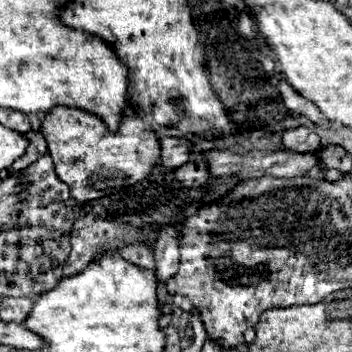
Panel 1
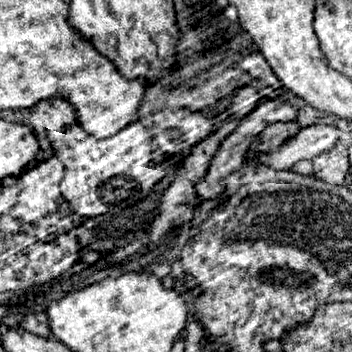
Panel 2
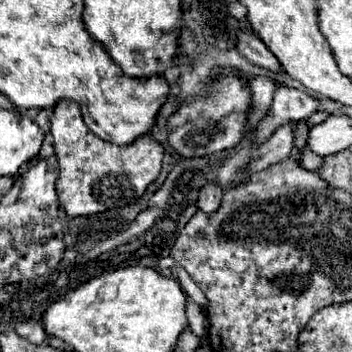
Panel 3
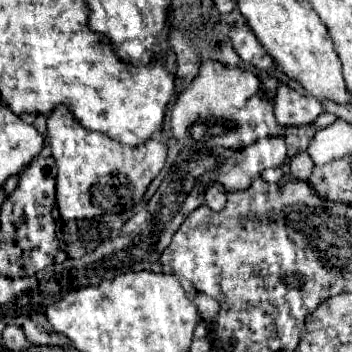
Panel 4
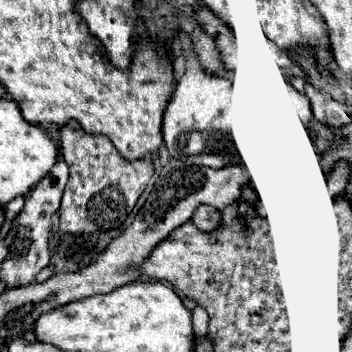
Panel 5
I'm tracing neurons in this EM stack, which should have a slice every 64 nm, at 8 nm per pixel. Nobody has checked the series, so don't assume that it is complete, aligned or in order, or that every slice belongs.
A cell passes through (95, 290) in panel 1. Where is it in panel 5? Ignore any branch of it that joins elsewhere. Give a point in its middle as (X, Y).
(153, 330)

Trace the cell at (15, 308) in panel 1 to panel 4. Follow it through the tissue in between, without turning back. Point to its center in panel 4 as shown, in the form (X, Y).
(36, 334)

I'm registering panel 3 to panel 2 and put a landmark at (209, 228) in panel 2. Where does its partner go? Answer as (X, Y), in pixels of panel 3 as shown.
(197, 233)

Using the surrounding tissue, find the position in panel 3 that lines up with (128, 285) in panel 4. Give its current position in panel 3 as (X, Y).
(132, 279)

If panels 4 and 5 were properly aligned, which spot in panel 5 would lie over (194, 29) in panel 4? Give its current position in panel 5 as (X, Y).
(180, 42)

